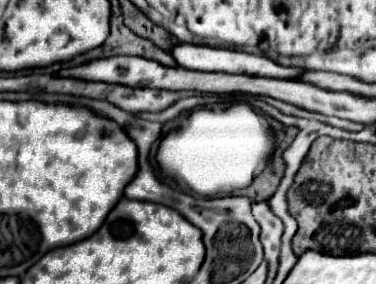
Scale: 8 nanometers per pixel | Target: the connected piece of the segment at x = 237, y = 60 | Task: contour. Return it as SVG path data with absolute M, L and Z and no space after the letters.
M181 43L171 51L171 55L183 69L197 69L197 71L223 71L223 73L243 73L281 79L297 79L299 75L305 73L299 67L283 67L261 55L207 45Z

